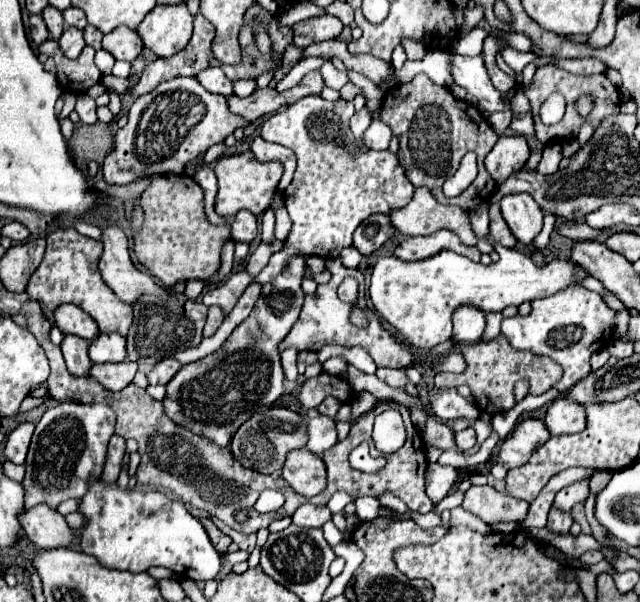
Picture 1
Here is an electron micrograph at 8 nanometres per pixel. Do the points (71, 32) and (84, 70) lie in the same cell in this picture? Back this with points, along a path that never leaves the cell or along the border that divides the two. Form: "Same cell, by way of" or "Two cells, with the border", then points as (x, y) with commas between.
Two cells, with the border (58, 42), (62, 53), (69, 58), (78, 58), (87, 44)

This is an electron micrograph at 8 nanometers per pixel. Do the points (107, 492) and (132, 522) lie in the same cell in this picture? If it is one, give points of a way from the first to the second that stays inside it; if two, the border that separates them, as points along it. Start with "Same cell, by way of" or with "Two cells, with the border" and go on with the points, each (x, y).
Same cell, by way of (129, 523)

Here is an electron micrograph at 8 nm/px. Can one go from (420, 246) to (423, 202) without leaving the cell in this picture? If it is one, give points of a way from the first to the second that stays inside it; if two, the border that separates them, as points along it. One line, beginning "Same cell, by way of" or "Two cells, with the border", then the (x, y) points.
Two cells, with the border (408, 236), (431, 235), (436, 231), (440, 231), (440, 229), (449, 229), (449, 232), (456, 233), (464, 245), (476, 246)

